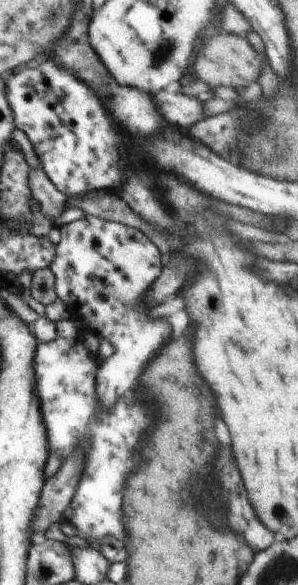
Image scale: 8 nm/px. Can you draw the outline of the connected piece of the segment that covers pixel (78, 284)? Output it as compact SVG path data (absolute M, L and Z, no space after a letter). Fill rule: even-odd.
M86 215L80 220L62 225L60 232L61 237L56 246L56 256L49 266L54 274L56 296L66 306L71 320L82 322L80 326L90 330L90 333L92 332L102 340L110 342L114 348L114 353L103 360L95 374L96 398L100 400L100 408L108 412L120 396L132 390L134 382L138 382L146 364L158 354L158 350L172 336L170 322L166 318L154 320L150 316L150 310L144 306L144 296L150 290L150 286L156 282L162 270L160 250L150 242L148 236L144 236L137 228L116 221L107 221L94 215Z

